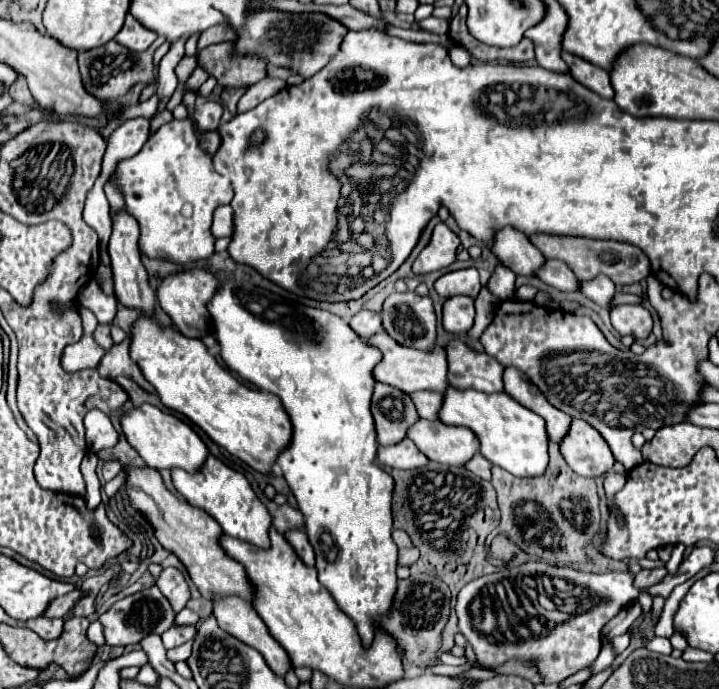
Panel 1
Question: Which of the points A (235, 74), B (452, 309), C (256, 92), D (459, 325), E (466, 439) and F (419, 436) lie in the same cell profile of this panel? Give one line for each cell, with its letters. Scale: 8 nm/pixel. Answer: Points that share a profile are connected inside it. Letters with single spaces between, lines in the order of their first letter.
A
B D
C
E F

